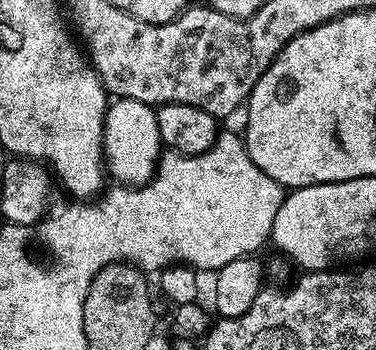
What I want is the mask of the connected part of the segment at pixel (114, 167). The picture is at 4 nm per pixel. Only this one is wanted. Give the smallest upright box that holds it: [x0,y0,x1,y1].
[102,98,163,187]

